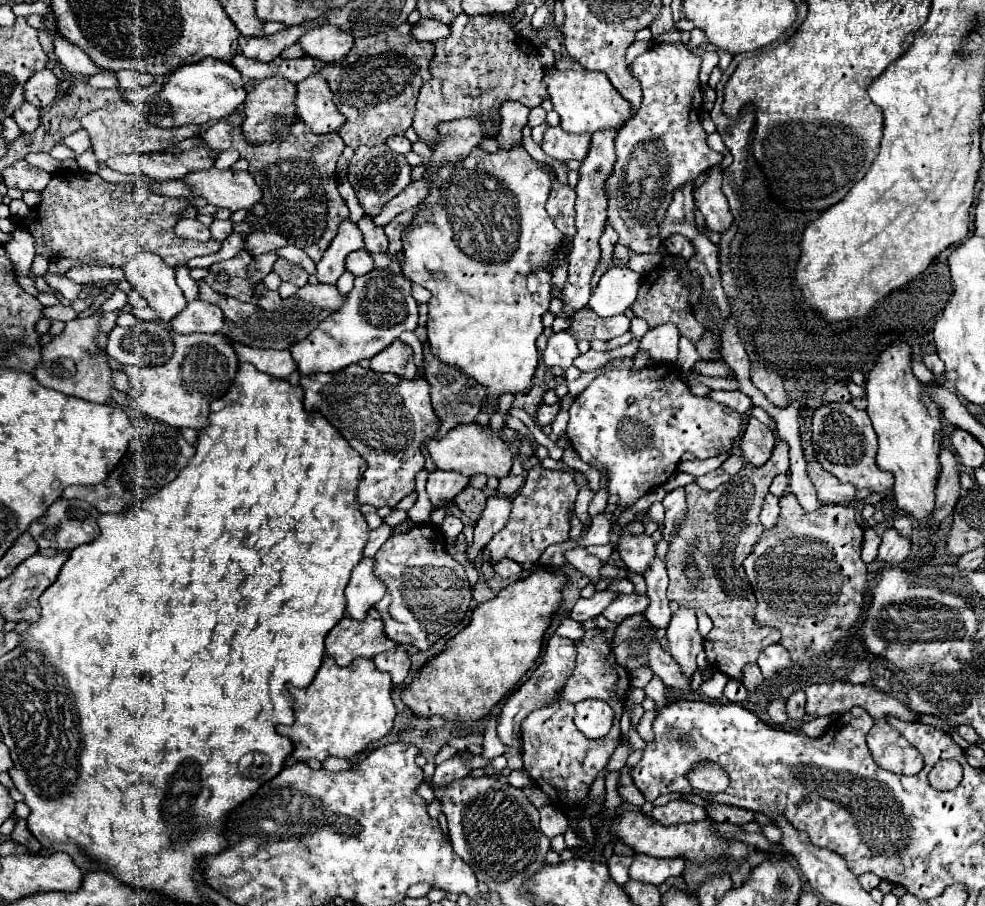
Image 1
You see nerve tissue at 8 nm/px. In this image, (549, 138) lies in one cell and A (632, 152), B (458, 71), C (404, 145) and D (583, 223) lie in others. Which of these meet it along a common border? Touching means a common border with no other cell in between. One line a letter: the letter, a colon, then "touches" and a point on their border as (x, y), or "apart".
A: apart
B: apart
C: apart
D: touches (588, 147)

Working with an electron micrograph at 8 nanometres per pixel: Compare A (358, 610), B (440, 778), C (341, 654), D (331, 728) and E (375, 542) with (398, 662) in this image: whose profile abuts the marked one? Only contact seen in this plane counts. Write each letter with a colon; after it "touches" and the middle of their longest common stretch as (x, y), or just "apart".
A: apart
B: apart
C: touches (383, 652)
D: touches (383, 670)
E: apart

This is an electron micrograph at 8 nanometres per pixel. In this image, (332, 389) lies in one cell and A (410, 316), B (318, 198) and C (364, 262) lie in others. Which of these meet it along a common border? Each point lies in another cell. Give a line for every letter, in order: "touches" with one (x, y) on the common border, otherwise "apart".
A: touches (329, 372)
B: apart
C: apart

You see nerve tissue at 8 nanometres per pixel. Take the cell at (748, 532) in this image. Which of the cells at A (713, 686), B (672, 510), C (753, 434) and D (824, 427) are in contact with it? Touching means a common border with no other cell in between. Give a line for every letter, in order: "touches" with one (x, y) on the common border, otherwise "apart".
A: touches (722, 672)
B: touches (684, 517)
C: touches (767, 460)
D: apart

